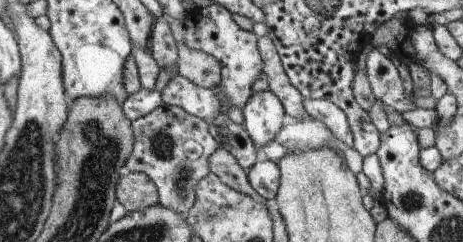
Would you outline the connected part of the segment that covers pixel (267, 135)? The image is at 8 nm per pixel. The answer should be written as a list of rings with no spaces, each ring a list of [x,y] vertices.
[[[272,91],[253,93],[243,113],[243,125],[258,150],[274,141],[283,127],[284,105]]]

